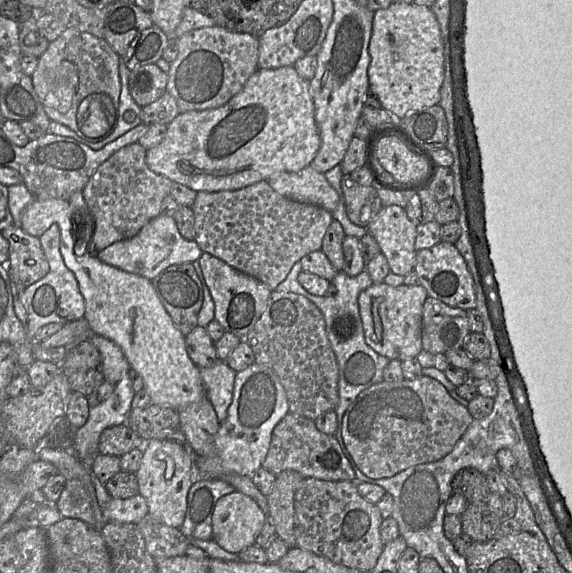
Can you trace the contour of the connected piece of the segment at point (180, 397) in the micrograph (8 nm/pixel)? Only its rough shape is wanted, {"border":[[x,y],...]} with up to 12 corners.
{"border":[[35,198],[20,227],[58,225],[91,334],[121,348],[151,404],[206,395],[152,281],[78,248],[68,200]]}

